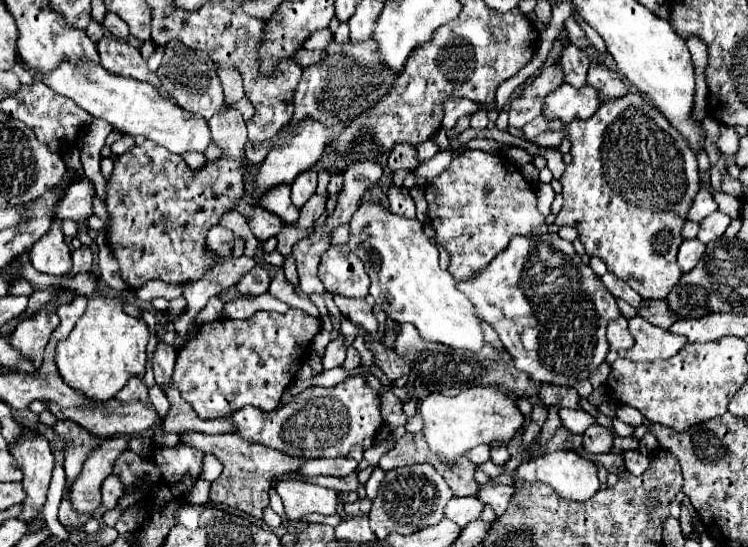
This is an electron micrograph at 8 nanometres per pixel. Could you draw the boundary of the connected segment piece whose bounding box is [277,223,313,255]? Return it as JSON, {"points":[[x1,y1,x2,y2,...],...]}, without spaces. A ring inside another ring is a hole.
{"points":[[285,223,283,229,281,229,281,233,277,235,277,239,279,239,277,249,281,251,281,255,291,253,293,245,295,245,299,239,303,239,305,235,309,235,311,231,313,231,313,227,309,227,309,229,297,229,297,231,295,231,295,227,293,227,291,223]]}

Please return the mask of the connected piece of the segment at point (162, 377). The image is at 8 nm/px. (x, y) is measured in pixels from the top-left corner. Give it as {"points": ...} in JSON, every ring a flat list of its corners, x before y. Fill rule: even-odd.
{"points":[[159,343,153,355,153,367,155,367,155,381,161,389,169,389,173,385,173,365,175,365,175,349,167,343]]}

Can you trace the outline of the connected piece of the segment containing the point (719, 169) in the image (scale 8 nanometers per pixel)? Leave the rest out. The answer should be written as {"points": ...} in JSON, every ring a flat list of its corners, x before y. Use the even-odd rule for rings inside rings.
{"points":[[722,155,716,165,711,168,710,170,710,180,711,180,711,186,716,190,716,191,721,191,721,180,726,173,726,166,725,166,725,159,724,156]]}

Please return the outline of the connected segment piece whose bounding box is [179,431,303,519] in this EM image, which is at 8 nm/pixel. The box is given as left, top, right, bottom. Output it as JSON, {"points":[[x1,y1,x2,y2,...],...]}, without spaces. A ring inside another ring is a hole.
{"points":[[181,431,179,441,185,445,191,445,195,449,201,449,203,453,213,453,223,463,223,475,219,475,217,481,211,483,211,501,213,503,225,503,229,507,241,509,257,519,263,517,263,509,269,505,269,485,271,481,287,471,299,471,299,465,303,459,287,457,285,453,279,453,277,449,271,449,267,445,243,441,243,437,235,433,225,435,205,435,199,431]]}

